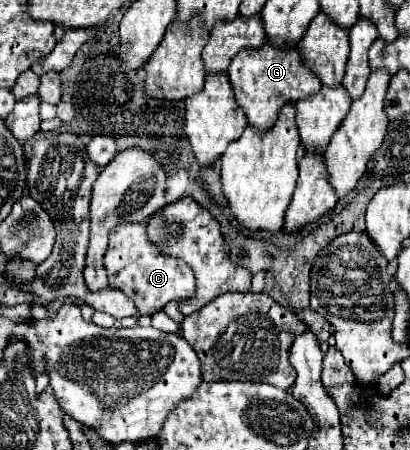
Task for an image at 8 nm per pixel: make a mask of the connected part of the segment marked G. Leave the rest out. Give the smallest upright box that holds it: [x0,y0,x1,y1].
[228,42,322,130]

